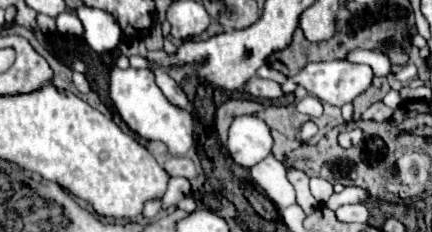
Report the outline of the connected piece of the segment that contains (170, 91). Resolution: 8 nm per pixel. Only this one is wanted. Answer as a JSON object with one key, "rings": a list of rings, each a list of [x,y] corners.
{"rings":[[[158,68],[158,70],[154,70],[154,76],[156,76],[156,84],[158,84],[160,90],[164,92],[164,96],[166,96],[176,108],[186,110],[186,96],[184,96],[182,88],[168,76],[168,72],[166,72],[164,68]]]}

